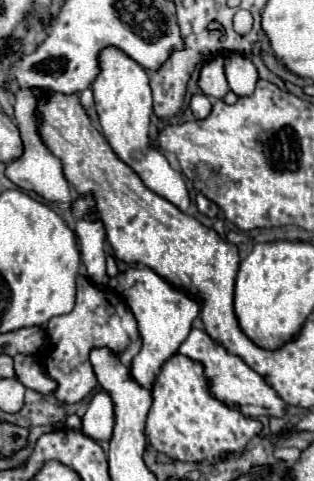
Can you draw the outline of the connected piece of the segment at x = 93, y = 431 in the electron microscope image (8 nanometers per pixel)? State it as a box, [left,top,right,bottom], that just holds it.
[82,392,114,440]

